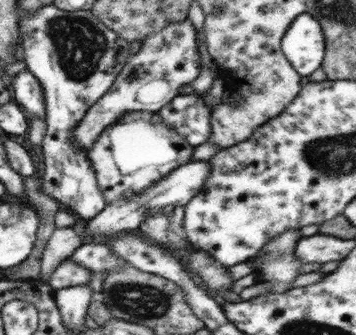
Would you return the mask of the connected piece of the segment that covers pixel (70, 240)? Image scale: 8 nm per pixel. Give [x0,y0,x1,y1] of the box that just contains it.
[38,227,84,282]

